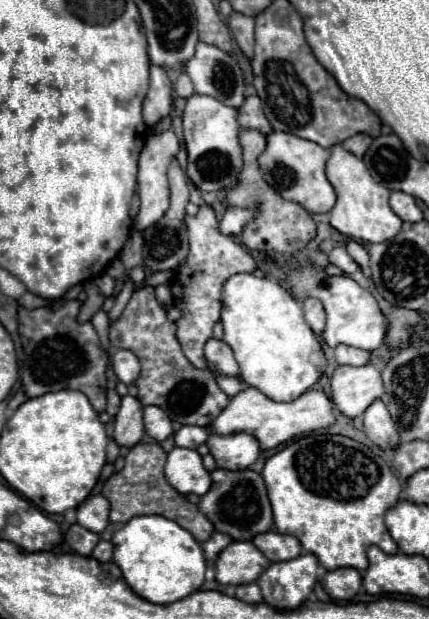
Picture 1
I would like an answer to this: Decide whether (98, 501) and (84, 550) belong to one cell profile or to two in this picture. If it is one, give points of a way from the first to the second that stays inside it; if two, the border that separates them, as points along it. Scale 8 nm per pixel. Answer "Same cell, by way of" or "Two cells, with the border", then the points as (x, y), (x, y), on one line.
Two cells, with the border (74, 521), (77, 524), (83, 526), (83, 528), (86, 528), (87, 530), (90, 530), (91, 532), (100, 535)

